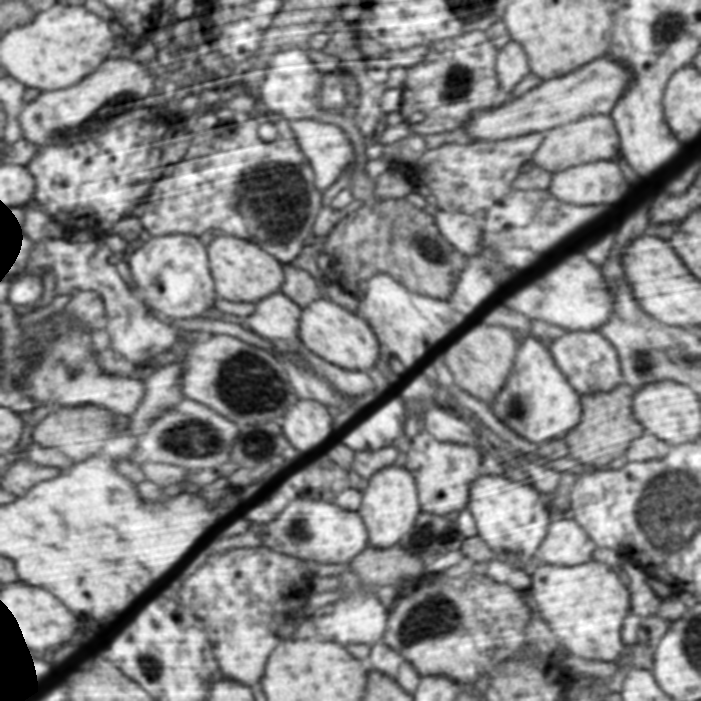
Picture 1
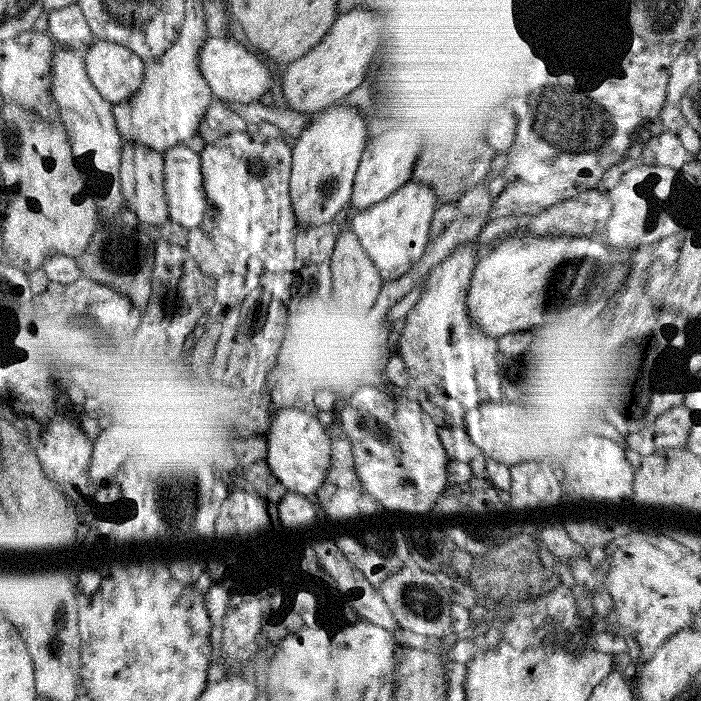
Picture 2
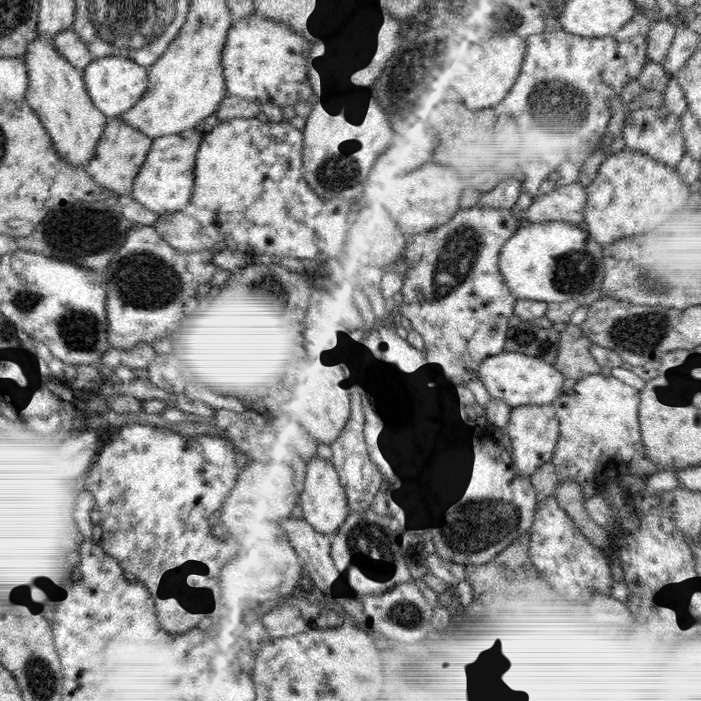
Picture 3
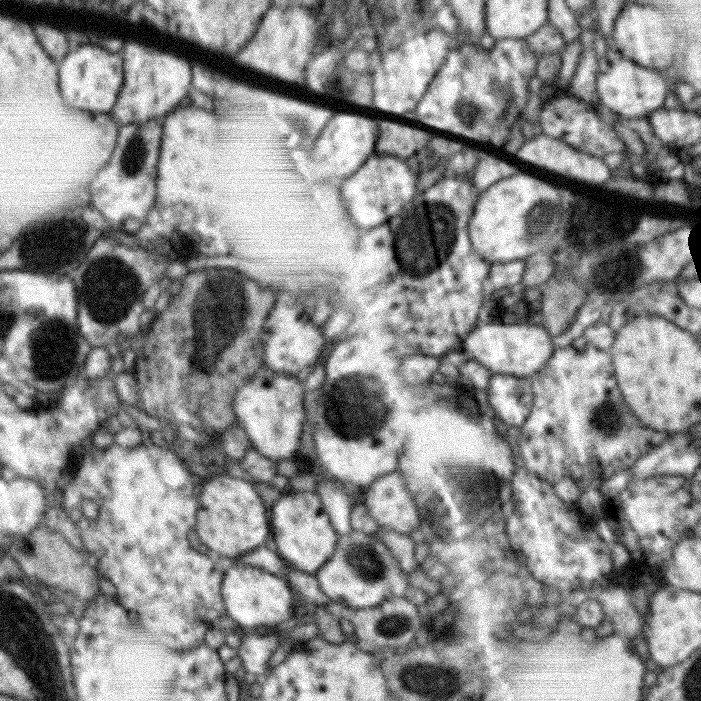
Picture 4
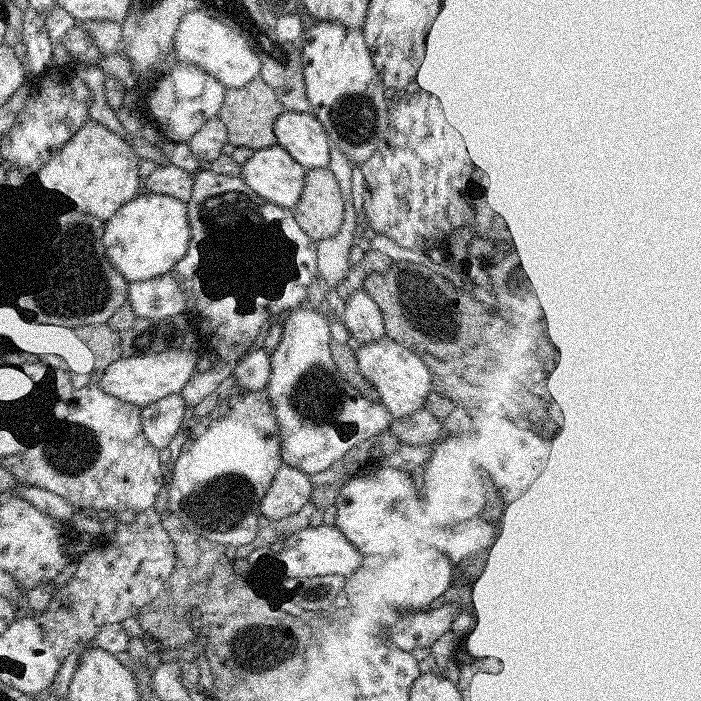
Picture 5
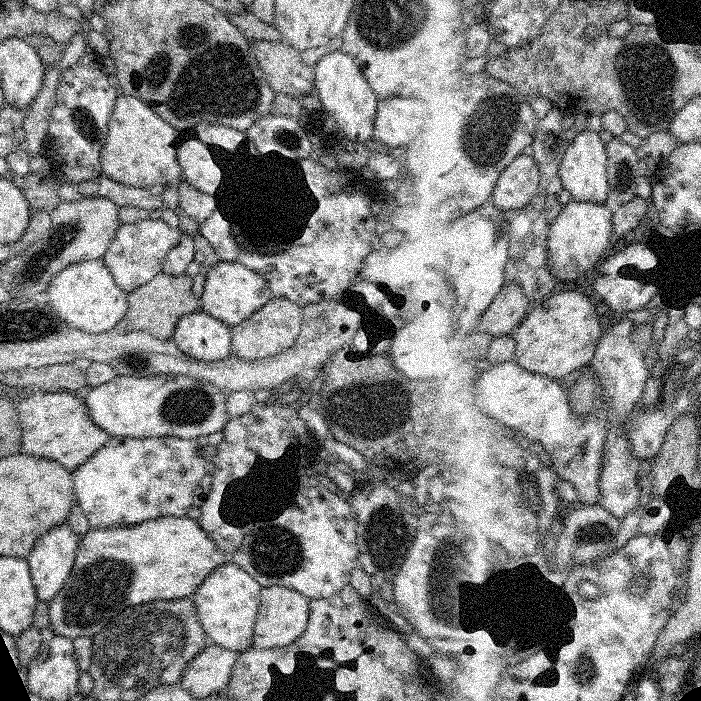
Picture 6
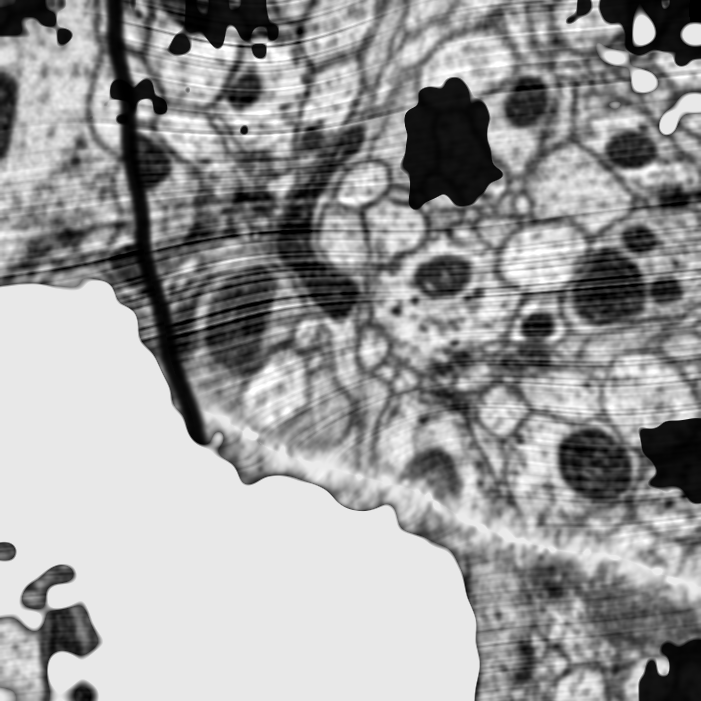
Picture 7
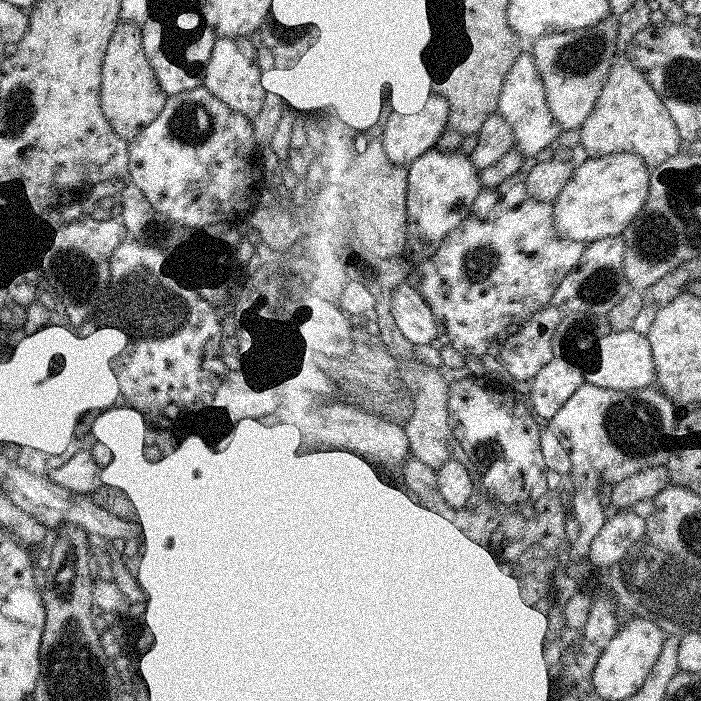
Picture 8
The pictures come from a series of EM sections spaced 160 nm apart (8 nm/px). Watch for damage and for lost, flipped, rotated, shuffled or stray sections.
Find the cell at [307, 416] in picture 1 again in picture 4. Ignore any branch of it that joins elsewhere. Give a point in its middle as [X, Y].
[388, 501]

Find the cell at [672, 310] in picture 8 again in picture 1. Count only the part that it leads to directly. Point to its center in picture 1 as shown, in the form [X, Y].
[310, 686]

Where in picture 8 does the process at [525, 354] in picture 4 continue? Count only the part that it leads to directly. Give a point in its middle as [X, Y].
[620, 360]

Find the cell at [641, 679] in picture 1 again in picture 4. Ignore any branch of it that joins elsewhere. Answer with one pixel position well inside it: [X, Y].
[679, 130]

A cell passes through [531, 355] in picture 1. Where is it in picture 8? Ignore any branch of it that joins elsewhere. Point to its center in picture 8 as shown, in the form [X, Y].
[438, 195]

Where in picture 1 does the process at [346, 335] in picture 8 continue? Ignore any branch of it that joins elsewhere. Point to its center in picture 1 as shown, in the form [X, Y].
[338, 335]

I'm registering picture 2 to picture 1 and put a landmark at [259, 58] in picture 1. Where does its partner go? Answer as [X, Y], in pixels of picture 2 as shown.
[36, 518]

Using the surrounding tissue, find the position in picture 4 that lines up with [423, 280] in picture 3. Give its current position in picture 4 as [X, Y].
[386, 278]

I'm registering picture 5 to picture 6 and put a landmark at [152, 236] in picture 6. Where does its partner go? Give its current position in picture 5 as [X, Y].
[176, 124]

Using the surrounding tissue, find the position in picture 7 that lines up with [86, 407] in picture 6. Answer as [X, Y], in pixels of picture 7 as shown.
[339, 71]

